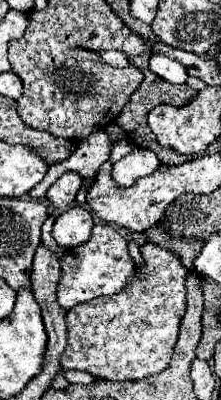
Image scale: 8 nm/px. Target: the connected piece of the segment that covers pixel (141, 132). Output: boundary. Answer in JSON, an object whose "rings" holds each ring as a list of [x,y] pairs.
{"rings":[[[148,49],[144,51],[144,55],[140,55],[140,57],[132,57],[132,59],[130,59],[130,63],[132,63],[132,65],[136,65],[138,69],[142,69],[142,73],[144,73],[144,81],[142,81],[142,85],[134,91],[134,95],[128,99],[128,103],[124,105],[122,113],[118,115],[116,123],[122,127],[122,131],[126,133],[126,137],[130,137],[128,141],[130,141],[132,145],[154,151],[154,153],[158,155],[158,159],[160,159],[164,165],[182,165],[182,163],[186,163],[186,161],[190,161],[190,159],[194,159],[194,157],[182,157],[180,153],[174,153],[172,149],[166,149],[166,147],[158,145],[158,141],[154,141],[154,135],[152,135],[152,131],[150,131],[150,127],[148,127],[146,119],[148,119],[150,109],[152,109],[152,107],[156,107],[158,103],[182,105],[182,103],[190,101],[190,99],[196,95],[196,91],[194,91],[194,89],[190,89],[188,85],[172,85],[172,83],[166,83],[166,81],[162,81],[160,77],[152,75],[152,73],[146,69],[146,67],[148,67],[148,59],[150,59],[150,51],[148,51]]]}

